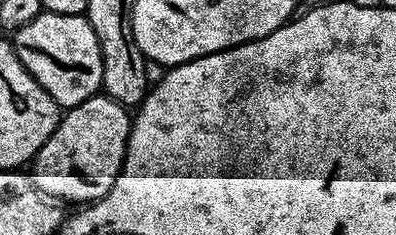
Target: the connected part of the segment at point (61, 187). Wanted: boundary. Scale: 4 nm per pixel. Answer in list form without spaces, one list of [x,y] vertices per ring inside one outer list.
[[[96,95],[85,99],[85,103],[75,105],[66,110],[59,118],[59,126],[49,135],[47,142],[40,147],[38,153],[33,158],[33,166],[39,174],[35,172],[35,184],[39,189],[49,196],[59,198],[64,203],[70,201],[83,201],[79,203],[94,203],[100,201],[113,187],[117,175],[123,166],[125,151],[127,150],[127,140],[131,134],[132,114],[128,106],[117,103],[112,97],[106,95]]]

